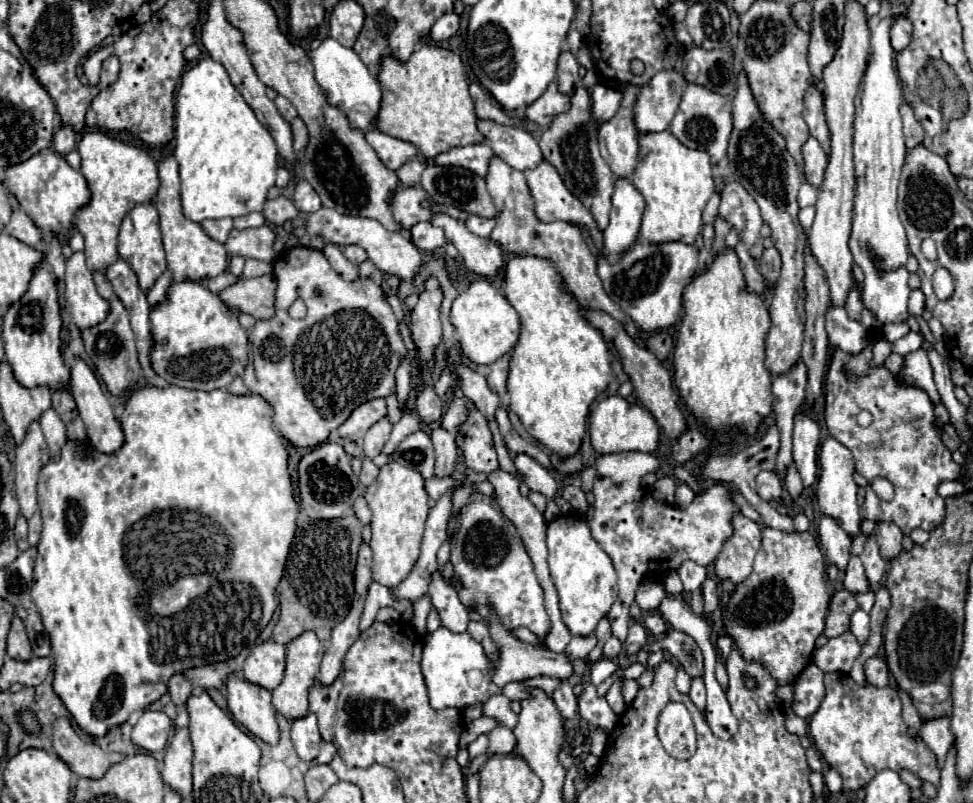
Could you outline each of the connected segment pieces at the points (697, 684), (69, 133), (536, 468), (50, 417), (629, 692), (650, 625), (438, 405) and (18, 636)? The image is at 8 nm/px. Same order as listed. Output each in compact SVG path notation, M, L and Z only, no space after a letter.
M692 679L692 689L690 689L690 699L692 703L700 709L702 715L706 715L706 689L704 689L704 679Z
M62 127L54 135L54 151L58 151L60 155L68 155L74 149L76 149L76 137L74 137L72 127Z
M516 455L514 457L514 465L516 465L518 473L522 475L524 483L532 491L538 491L538 493L542 493L548 499L554 499L554 495L558 491L558 485L556 485L556 481L554 481L554 477L550 475L548 469L544 469L540 463L536 463L528 455Z
M48 409L40 417L40 427L44 431L44 439L46 439L48 449L50 449L50 459L52 461L58 461L60 459L60 451L66 445L64 423L60 421L60 417L58 417L58 413L54 409Z
M622 677L620 691L622 691L622 697L624 697L624 701L626 701L628 705L634 701L634 697L636 697L638 689L640 689L640 685L638 685L638 681L636 681L636 679L626 679L626 677Z
M648 613L644 617L644 627L652 633L652 635L662 635L668 631L668 623L662 619L660 613Z
M424 387L416 397L416 413L420 415L422 425L432 425L442 417L442 401L432 387Z
M14 615L12 627L8 633L8 655L18 661L26 661L32 657L32 649L30 649L30 641L28 641L28 635L24 629L24 621L18 615Z

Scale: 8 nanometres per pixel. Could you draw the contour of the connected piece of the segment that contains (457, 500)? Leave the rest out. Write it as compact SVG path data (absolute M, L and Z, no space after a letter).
M468 485L468 487L460 487L456 493L454 493L454 499L452 499L452 505L454 505L454 513L456 511L460 511L460 507L464 507L466 505L466 501L468 501L468 497L474 493L474 489Z

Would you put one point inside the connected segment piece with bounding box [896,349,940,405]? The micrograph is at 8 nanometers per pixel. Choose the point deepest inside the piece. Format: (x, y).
(917, 372)

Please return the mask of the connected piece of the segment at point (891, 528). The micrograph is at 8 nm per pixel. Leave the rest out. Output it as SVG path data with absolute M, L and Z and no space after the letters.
M878 523L876 539L880 545L880 555L888 561L902 551L902 531L894 523Z

